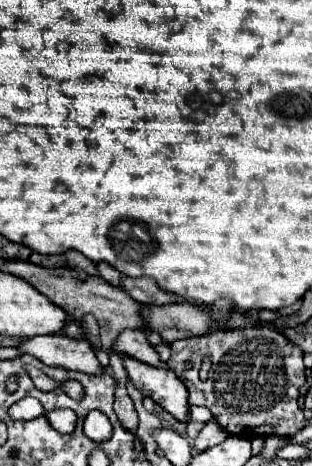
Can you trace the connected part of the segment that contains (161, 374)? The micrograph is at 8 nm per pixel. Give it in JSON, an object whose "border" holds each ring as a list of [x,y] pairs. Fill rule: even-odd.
{"border":[[[122,357],[124,367],[144,397],[154,399],[162,409],[166,409],[174,419],[188,423],[190,421],[190,403],[184,383],[166,367],[146,367],[130,357]]]}

